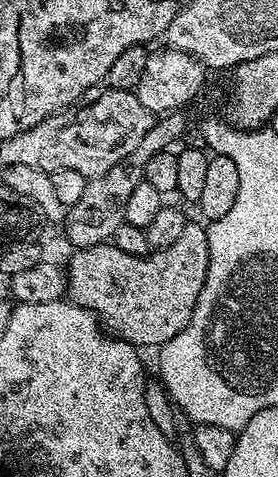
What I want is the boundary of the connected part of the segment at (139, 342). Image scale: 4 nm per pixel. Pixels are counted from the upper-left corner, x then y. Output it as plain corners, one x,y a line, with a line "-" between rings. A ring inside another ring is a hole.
187,221
180,240
163,250
150,250
145,256
129,254
116,248
110,242
101,242
98,246
83,246
73,251
70,263
65,263
66,294
69,301
91,310
99,323
113,337
130,342
135,348
154,346
161,348
165,342
172,340
192,320
196,300
200,300
200,288
208,276
208,236
207,227
201,221

